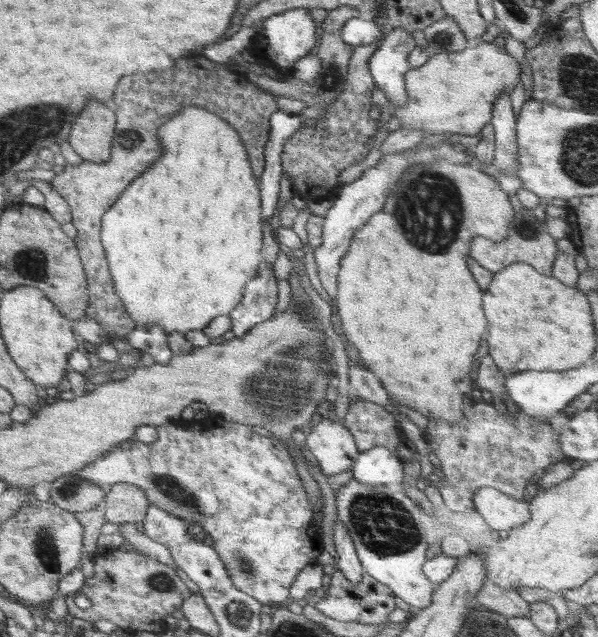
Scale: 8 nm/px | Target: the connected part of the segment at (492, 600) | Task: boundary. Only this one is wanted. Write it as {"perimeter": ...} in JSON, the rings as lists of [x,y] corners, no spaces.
{"perimeter":[[[488,578],[484,588],[477,594],[476,603],[488,610],[498,612],[507,620],[515,617],[528,617],[531,604],[523,600],[516,591],[500,589]]]}

